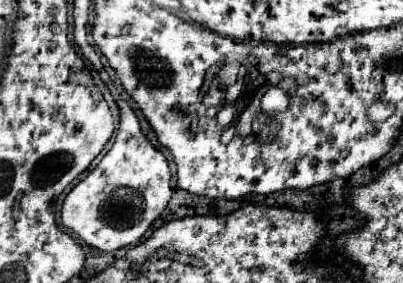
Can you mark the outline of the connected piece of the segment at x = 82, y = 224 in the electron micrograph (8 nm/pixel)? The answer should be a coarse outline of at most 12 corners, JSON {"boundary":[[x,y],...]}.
{"boundary":[[130,105],[64,227],[100,251],[138,243],[172,197]]}

